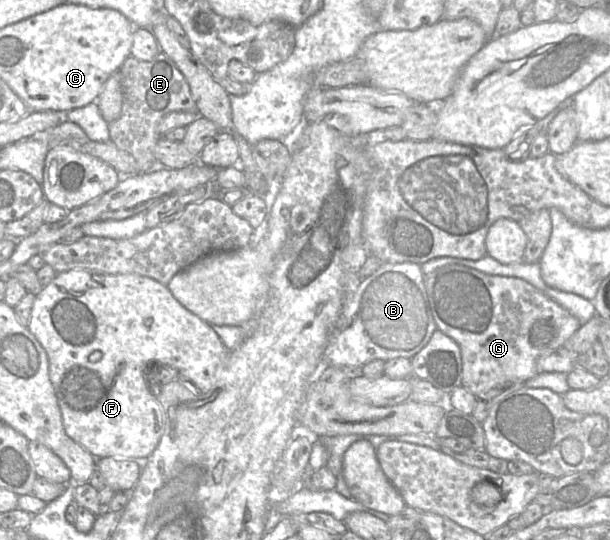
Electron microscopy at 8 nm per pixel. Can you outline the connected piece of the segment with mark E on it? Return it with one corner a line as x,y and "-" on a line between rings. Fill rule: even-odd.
160,51
152,60
139,60
130,55
119,69
123,93
121,115
110,122
110,140
120,149
132,155
139,165
140,173
147,173
158,167
154,147
162,137
158,125
171,112
197,112
197,105
188,82
176,63

